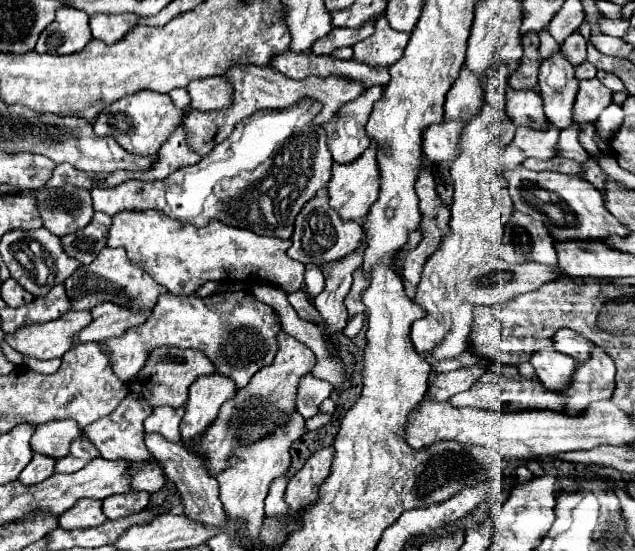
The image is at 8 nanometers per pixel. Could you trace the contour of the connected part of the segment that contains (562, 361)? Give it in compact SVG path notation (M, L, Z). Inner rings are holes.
M554 349L536 351L530 359L532 367L536 369L538 379L546 385L546 389L564 389L564 381L568 381L568 373L576 367L576 359L566 357Z

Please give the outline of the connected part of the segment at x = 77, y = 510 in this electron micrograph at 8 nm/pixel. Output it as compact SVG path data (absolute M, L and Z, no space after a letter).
M80 499L72 509L60 515L62 529L82 529L82 527L98 527L106 521L102 513L102 501L98 499Z

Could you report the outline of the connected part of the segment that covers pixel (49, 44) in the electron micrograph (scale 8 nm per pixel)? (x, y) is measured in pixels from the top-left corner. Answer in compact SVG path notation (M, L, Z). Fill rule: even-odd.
M60 9L56 21L44 29L36 43L36 53L76 53L92 39L88 13L80 9Z

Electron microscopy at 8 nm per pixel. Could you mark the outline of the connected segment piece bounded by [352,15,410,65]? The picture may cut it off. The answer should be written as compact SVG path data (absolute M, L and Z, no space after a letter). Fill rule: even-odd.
M380 15L374 23L374 33L352 47L354 59L368 65L394 65L402 57L408 39L410 33L392 29L386 15Z

